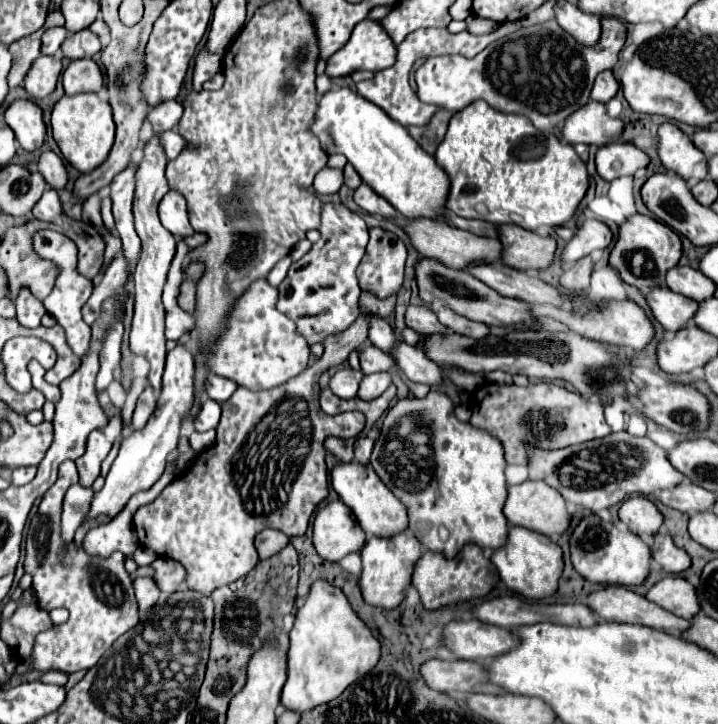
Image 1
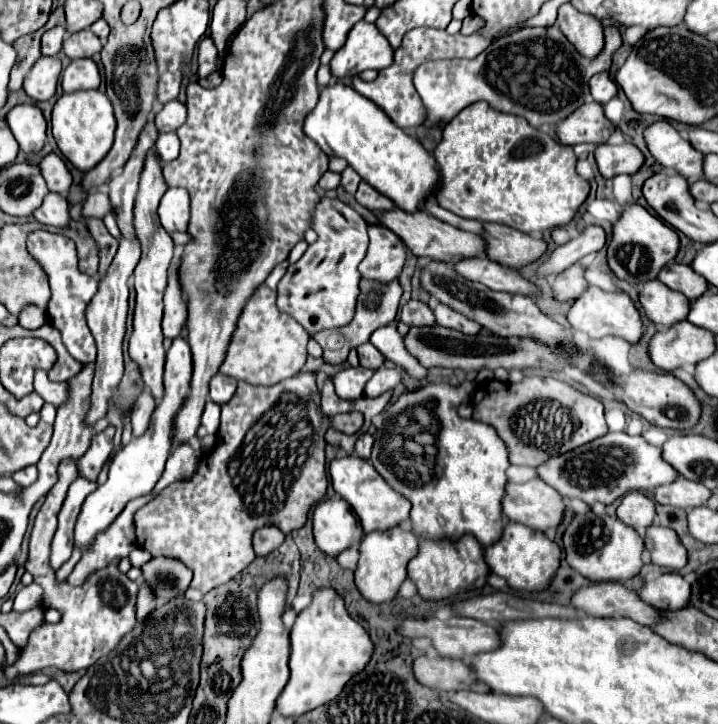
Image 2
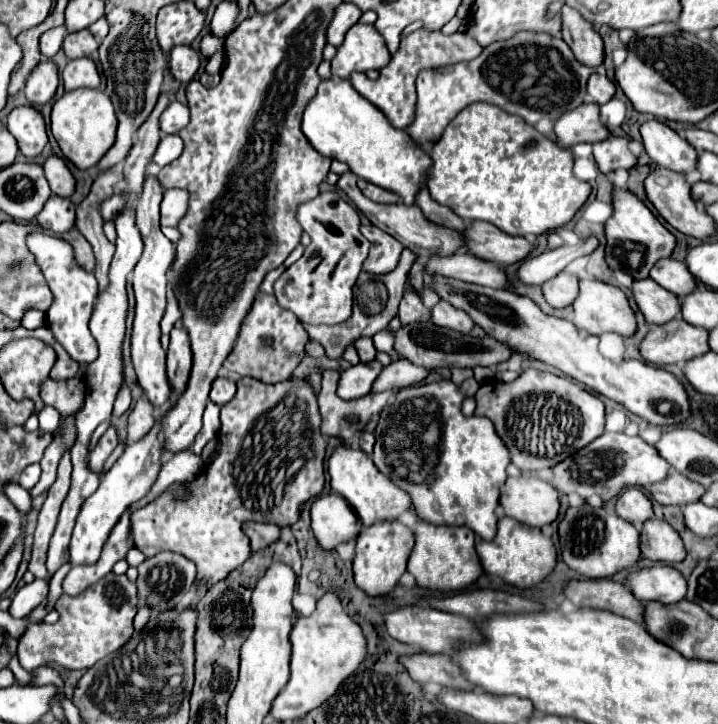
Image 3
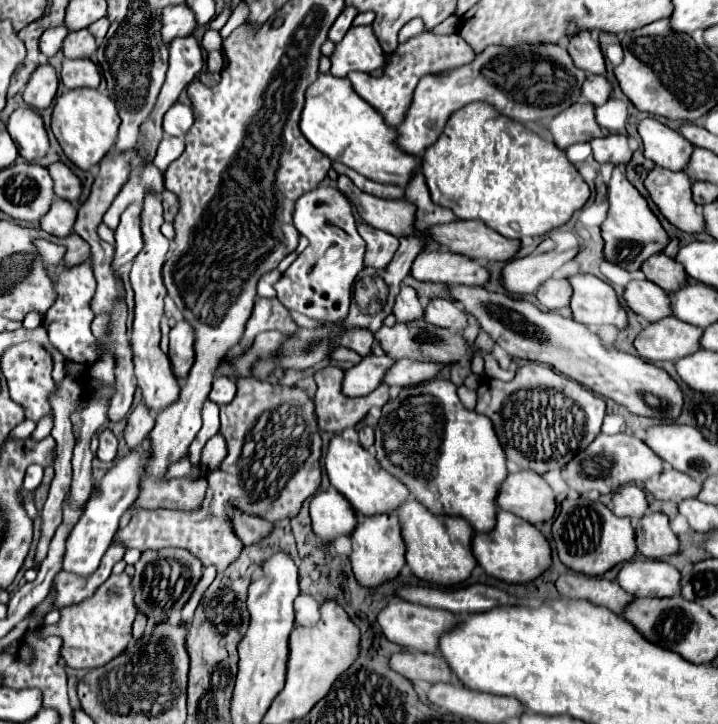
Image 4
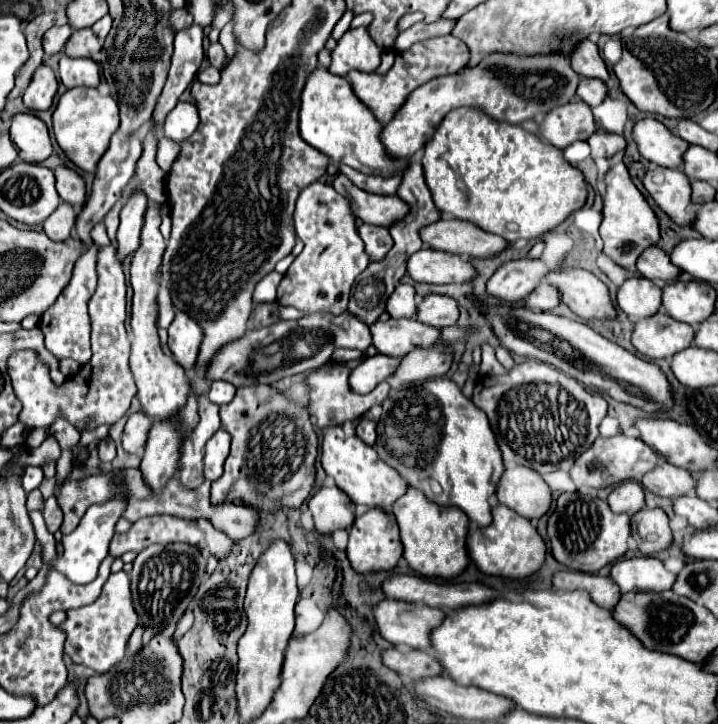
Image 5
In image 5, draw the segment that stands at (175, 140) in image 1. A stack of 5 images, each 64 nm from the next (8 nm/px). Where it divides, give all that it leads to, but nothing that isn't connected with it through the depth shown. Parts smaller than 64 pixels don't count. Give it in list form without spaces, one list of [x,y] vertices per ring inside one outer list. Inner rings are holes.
[[[162,136],[160,142],[158,142],[158,154],[156,154],[158,166],[164,172],[170,172],[170,168],[174,164],[174,160],[178,158],[178,154],[180,154],[180,144],[176,144],[176,142],[172,142],[172,140],[168,140],[168,138]]]

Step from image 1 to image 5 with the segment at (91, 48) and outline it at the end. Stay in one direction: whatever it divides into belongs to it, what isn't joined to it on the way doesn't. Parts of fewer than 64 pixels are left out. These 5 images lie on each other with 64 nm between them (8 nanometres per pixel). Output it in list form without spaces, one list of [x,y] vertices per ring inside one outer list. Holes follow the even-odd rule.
[[[84,28],[84,30],[76,30],[70,38],[68,44],[64,48],[64,52],[72,58],[76,56],[86,56],[90,58],[92,54],[96,54],[98,50],[102,50],[102,44],[98,42],[96,34],[92,32],[92,28]]]

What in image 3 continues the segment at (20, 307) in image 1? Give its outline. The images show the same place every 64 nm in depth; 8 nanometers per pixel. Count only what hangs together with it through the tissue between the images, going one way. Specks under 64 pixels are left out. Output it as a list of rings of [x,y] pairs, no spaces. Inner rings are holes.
[[[28,310],[20,322],[24,328],[28,330],[34,330],[34,328],[40,328],[44,326],[44,312],[36,312],[36,310]]]

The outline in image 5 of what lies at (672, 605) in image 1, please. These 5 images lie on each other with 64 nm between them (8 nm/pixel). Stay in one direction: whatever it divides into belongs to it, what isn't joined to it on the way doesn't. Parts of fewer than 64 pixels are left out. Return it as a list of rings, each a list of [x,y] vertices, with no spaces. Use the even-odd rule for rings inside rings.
[[[638,556],[614,562],[610,578],[618,584],[620,592],[664,592],[676,580],[676,574],[668,572],[654,556]]]

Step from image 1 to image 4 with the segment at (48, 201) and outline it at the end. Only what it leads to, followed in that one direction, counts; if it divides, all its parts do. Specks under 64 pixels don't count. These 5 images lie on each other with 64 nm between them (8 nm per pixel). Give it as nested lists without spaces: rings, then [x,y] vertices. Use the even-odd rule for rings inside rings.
[[[56,198],[56,202],[52,204],[50,212],[40,220],[40,226],[44,232],[58,236],[58,238],[66,238],[72,232],[72,226],[76,222],[76,206],[68,204],[60,198]]]

